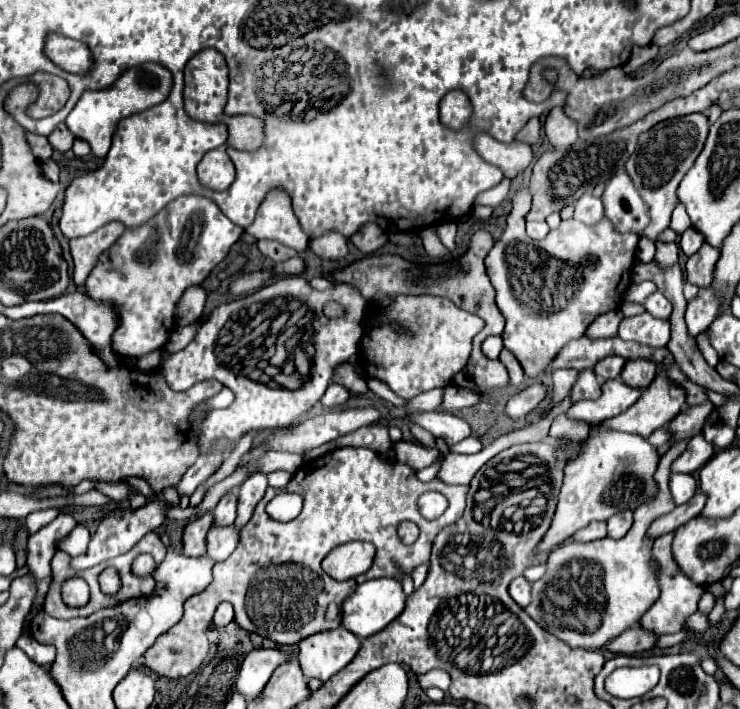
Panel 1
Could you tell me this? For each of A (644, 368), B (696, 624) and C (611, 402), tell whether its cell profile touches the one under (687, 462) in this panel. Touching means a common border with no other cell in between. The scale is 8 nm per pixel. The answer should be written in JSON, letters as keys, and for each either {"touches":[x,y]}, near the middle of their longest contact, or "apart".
{"A":"apart","B":"apart","C":"apart"}

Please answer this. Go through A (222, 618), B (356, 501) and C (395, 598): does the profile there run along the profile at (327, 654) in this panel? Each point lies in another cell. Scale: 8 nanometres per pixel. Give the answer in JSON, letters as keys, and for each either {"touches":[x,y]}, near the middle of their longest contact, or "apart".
{"A":"apart","B":{"touches":[317,633]},"C":{"touches":[351,633]}}

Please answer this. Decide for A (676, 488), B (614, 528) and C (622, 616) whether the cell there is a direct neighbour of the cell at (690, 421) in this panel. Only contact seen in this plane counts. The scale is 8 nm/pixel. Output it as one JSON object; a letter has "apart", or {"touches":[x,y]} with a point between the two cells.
{"A":"apart","B":"apart","C":{"touches":[681,439]}}

